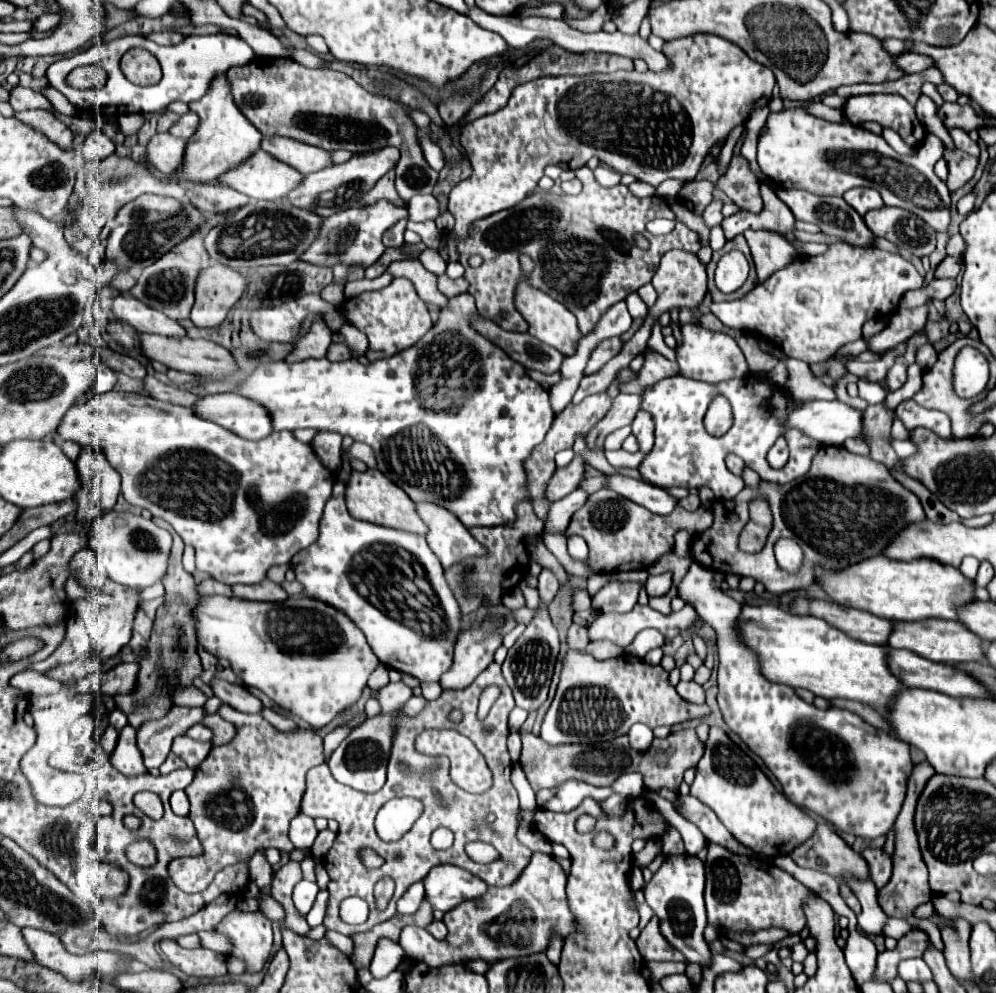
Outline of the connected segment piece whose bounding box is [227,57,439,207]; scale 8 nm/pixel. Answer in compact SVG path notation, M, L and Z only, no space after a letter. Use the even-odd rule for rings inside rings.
M255 57L243 67L229 69L227 77L237 107L265 137L281 135L329 151L347 149L351 153L375 151L379 147L393 145L401 151L401 159L395 167L395 187L403 205L407 207L413 195L433 193L439 174L425 161L417 127L407 117L401 103L371 95L341 71L307 69L297 61L283 57ZM415 166L424 167L429 176L428 184L422 188Z

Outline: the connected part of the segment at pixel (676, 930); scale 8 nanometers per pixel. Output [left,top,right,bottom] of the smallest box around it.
[643,855,711,965]

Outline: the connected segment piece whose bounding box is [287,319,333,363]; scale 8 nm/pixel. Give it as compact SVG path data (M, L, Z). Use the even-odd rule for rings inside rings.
M317 319L311 327L311 331L293 347L291 355L287 357L289 363L293 361L303 361L303 359L309 359L309 357L315 357L315 359L325 359L327 357L327 347L331 345L331 331L329 327L325 325L323 319Z

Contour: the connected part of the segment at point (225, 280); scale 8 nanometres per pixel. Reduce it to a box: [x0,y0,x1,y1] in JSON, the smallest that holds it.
[191,265,247,327]

